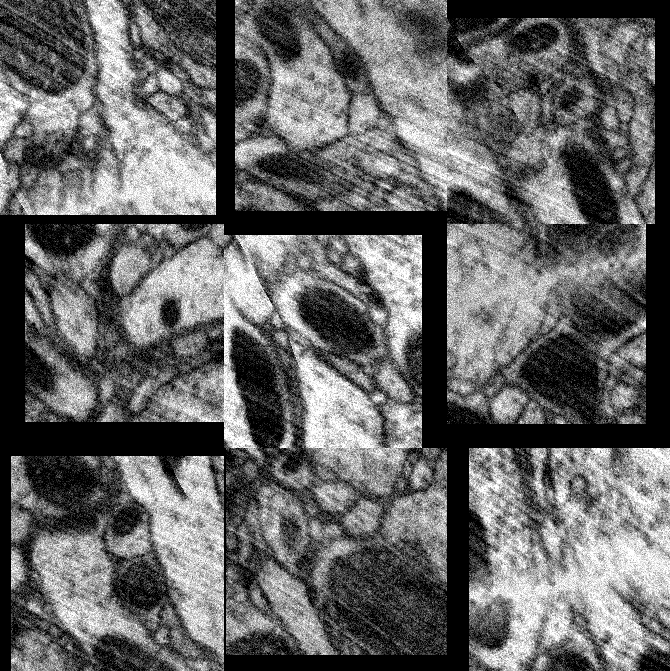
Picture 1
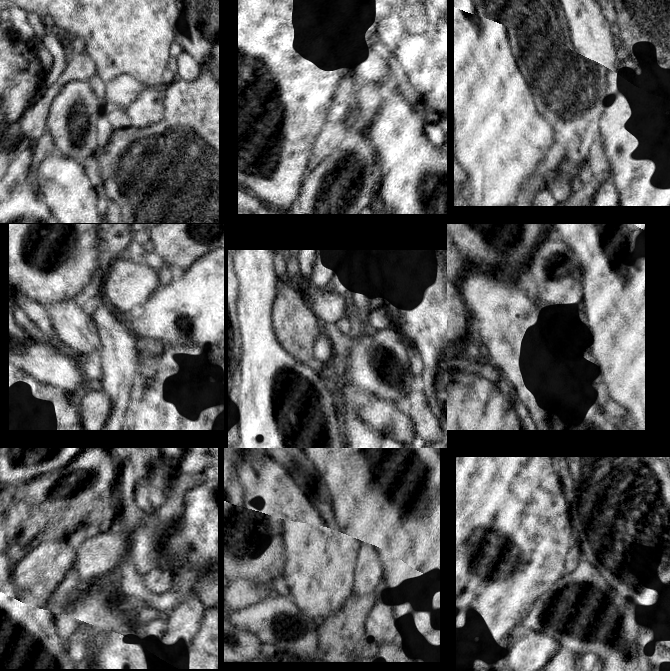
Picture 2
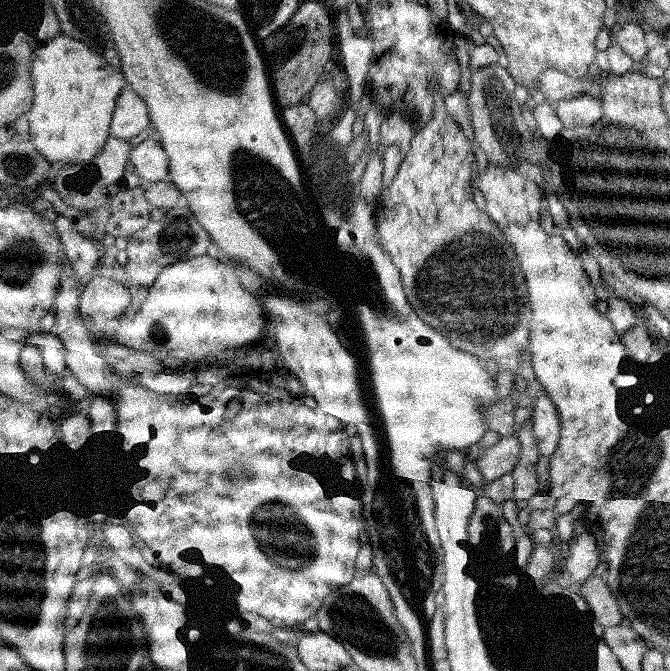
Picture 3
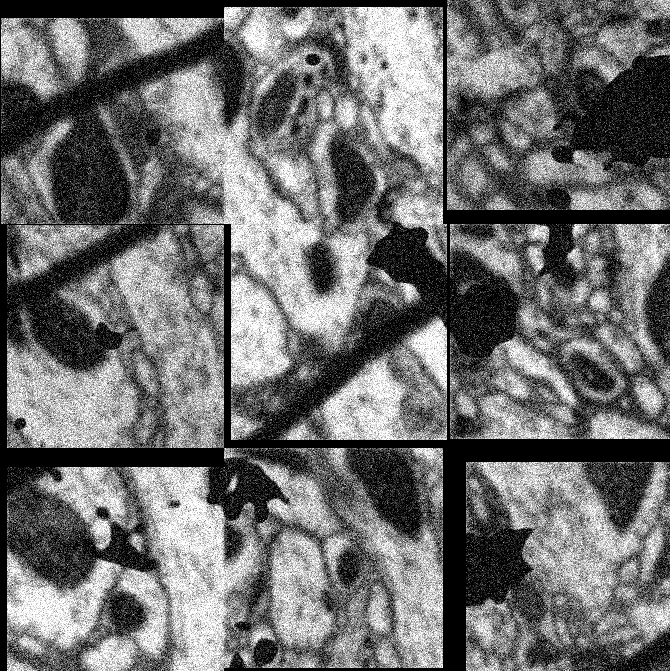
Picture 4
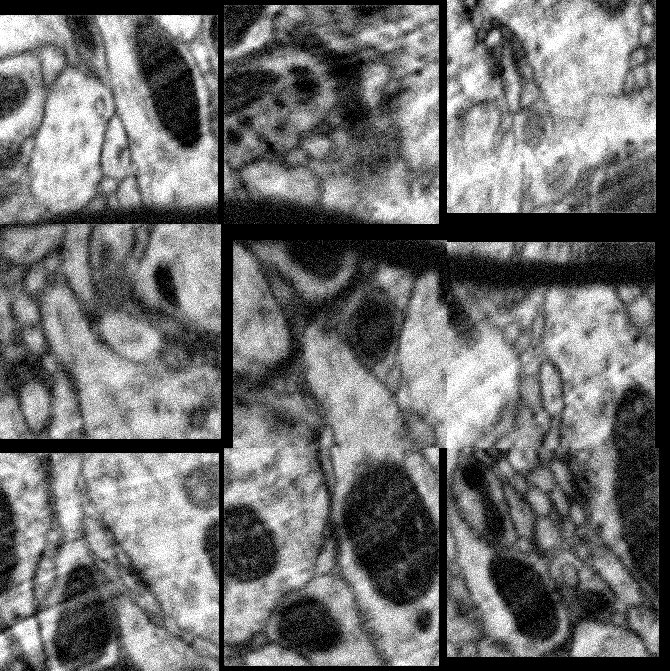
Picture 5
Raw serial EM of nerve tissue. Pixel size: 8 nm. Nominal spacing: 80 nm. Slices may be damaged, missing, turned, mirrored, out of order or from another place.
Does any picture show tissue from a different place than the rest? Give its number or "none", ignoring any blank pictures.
none

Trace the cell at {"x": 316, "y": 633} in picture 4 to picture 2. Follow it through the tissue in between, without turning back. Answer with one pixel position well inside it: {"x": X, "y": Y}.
{"x": 323, "y": 553}

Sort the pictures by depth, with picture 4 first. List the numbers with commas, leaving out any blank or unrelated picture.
4, 5, 3, 2, 1

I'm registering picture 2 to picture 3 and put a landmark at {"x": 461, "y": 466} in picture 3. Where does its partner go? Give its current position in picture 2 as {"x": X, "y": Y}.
{"x": 304, "y": 264}

